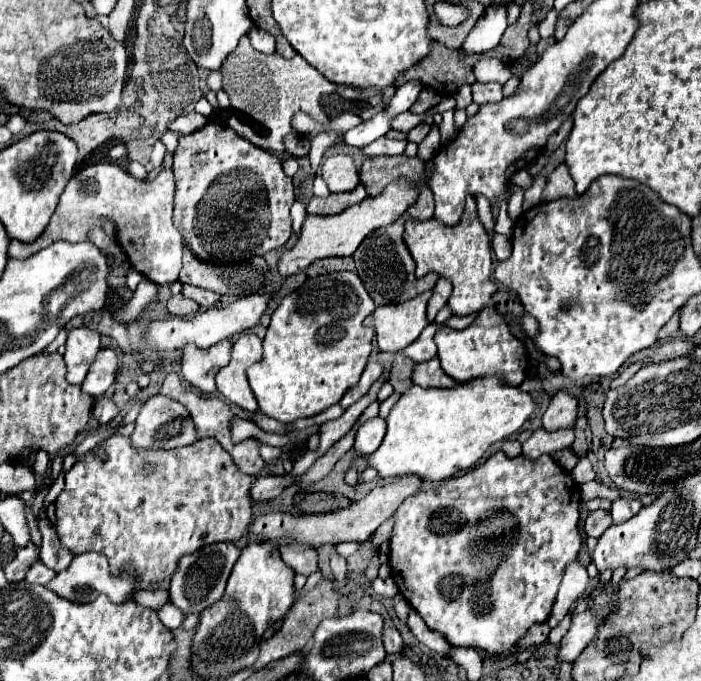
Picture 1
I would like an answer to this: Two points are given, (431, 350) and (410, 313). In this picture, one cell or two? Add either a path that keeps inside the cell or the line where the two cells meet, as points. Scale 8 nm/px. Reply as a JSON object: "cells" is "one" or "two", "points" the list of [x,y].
{"cells":"two","points":[[401,355],[402,351],[407,346],[413,344],[430,323]]}

